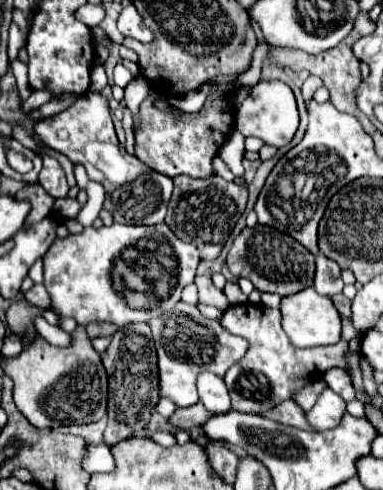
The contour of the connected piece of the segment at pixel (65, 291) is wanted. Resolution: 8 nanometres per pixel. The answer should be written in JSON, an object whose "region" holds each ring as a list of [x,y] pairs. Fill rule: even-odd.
{"region":[[[113,223],[111,227],[101,227],[101,229],[87,227],[79,235],[69,235],[67,239],[57,239],[43,257],[43,273],[45,273],[43,285],[47,287],[55,309],[65,317],[75,319],[77,325],[87,325],[91,321],[111,321],[121,327],[121,325],[135,323],[135,321],[151,321],[153,317],[167,313],[175,303],[181,300],[183,287],[193,283],[199,261],[201,261],[201,257],[199,257],[197,247],[193,243],[185,243],[179,237],[175,237],[175,233],[165,223],[153,225],[153,227]],[[155,233],[163,233],[163,239],[169,245],[173,245],[175,257],[169,255],[169,261],[173,259],[173,263],[169,263],[169,265],[175,267],[173,283],[165,283],[165,279],[163,279],[163,287],[167,287],[167,291],[161,293],[161,301],[153,309],[131,309],[127,305],[127,301],[113,287],[113,277],[111,277],[111,271],[115,267],[113,263],[115,261],[139,261],[141,265],[149,265],[153,259],[159,263],[159,257],[165,255],[165,247],[157,249],[157,241],[151,241],[153,251],[135,249],[137,241],[151,237]],[[125,247],[129,247],[127,253],[125,251],[121,253],[121,249],[125,249]],[[119,253],[121,253],[121,259],[117,259]]]}

